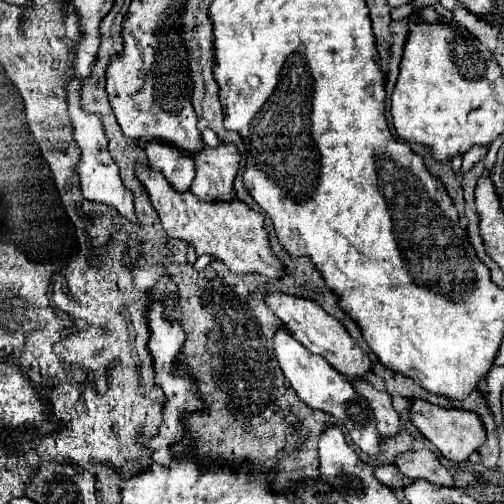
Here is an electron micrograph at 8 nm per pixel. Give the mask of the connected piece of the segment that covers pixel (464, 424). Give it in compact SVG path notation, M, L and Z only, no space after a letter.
M412 400L410 420L442 452L442 456L448 458L450 462L464 462L464 460L468 460L486 442L484 424L478 418L478 414L474 414L470 410L442 408L442 406L434 406L434 404L426 402L426 400Z

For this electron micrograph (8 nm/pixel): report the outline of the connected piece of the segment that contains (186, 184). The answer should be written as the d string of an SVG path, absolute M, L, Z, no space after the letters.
M148 142L146 154L148 154L148 164L152 166L152 170L162 172L164 178L178 192L190 190L196 170L194 170L194 160L186 156L186 152L178 152L160 142Z

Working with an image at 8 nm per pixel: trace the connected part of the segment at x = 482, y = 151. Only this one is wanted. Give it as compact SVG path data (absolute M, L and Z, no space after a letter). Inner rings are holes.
M474 146L474 148L464 156L462 170L464 170L464 172L470 172L472 166L476 166L480 160L484 160L484 156L486 156L486 148L484 148L484 146Z

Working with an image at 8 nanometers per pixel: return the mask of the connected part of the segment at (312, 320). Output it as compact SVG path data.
M268 294L266 296L268 308L282 320L284 328L310 352L324 356L332 368L336 368L340 374L344 374L348 380L364 378L372 370L372 362L368 352L364 352L352 336L346 332L346 328L328 312L324 312L314 300L302 298L302 296L290 296L290 294Z

